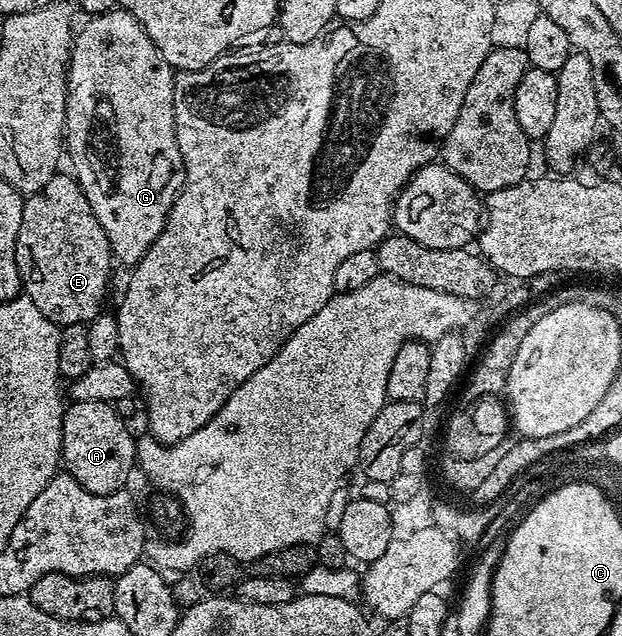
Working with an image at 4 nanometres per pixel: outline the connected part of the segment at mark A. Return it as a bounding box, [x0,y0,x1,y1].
[61,400,137,496]

